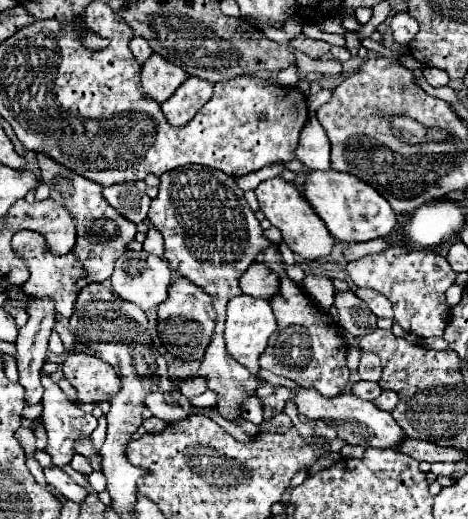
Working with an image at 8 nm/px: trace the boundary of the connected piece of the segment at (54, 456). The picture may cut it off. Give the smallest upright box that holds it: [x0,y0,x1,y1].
[41,374,97,466]

